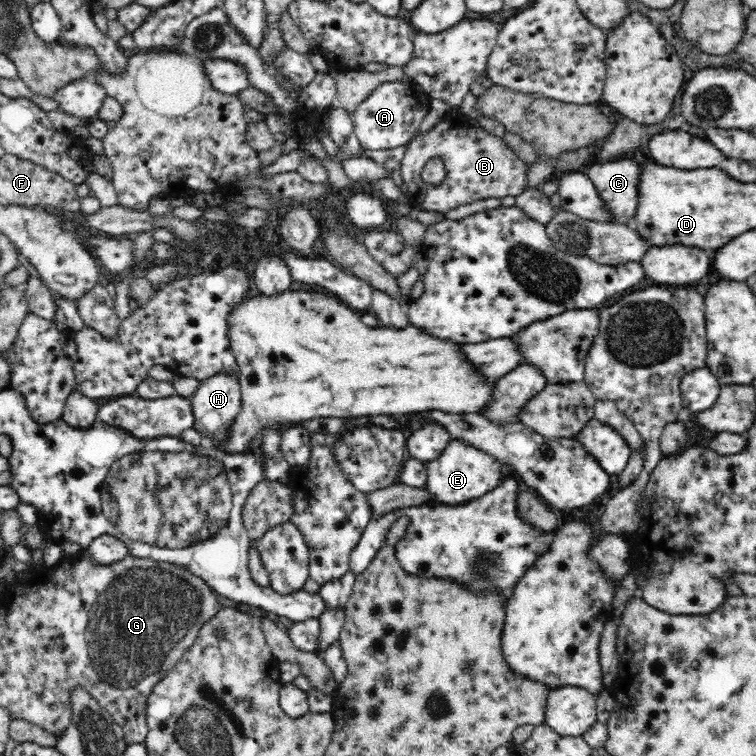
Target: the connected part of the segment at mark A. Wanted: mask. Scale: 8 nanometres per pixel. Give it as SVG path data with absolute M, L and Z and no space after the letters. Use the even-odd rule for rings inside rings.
M408 76L376 86L371 95L350 114L353 132L361 148L390 150L398 146L407 146L420 133L420 124L430 108L430 102L431 99L424 94L421 86Z

